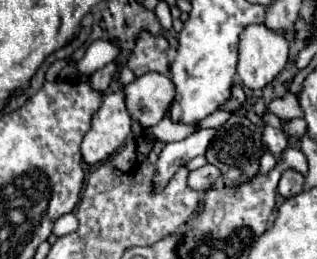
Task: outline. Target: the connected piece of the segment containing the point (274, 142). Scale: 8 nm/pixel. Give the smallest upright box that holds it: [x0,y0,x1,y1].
[262,124,288,156]

